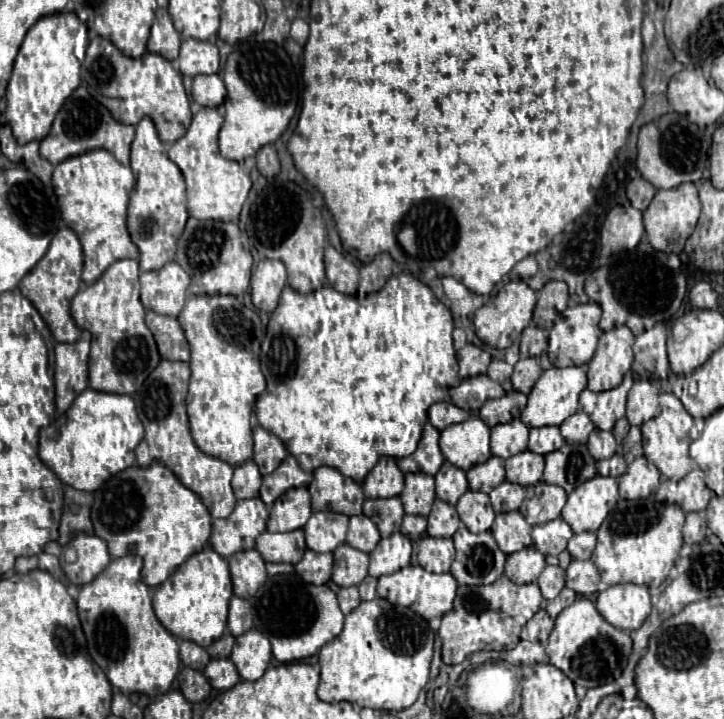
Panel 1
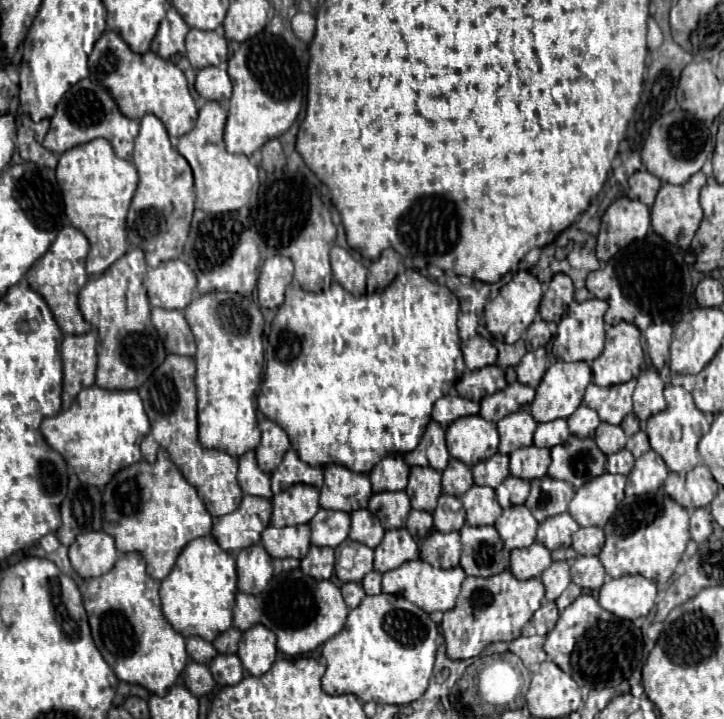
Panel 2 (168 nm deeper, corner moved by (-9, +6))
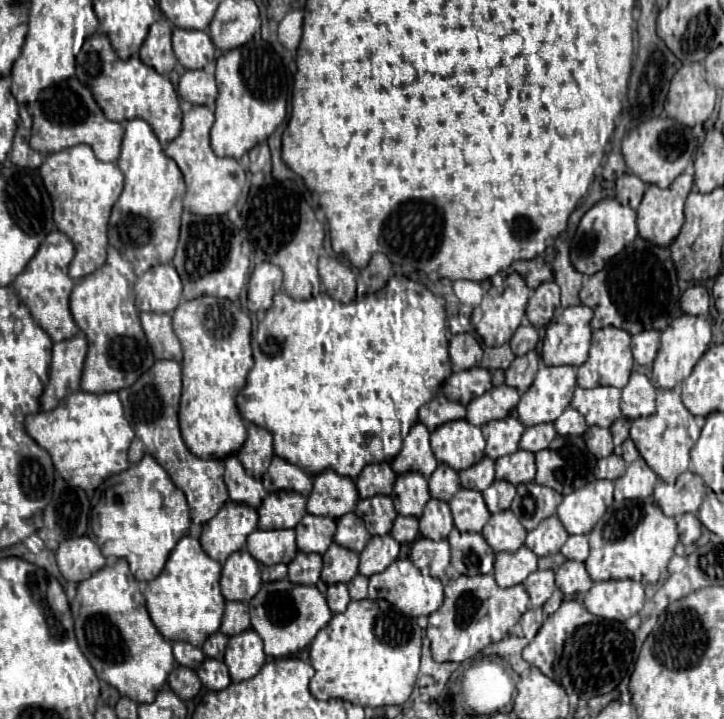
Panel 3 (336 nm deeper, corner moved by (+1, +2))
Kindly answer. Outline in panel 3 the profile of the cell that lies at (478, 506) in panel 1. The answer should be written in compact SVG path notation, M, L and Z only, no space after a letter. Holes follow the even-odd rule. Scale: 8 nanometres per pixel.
M460 489L448 505L452 509L454 525L460 531L482 531L482 527L490 519L490 511L480 491Z

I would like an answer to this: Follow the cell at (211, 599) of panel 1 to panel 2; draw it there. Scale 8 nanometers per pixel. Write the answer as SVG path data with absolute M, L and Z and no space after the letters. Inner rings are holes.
M212 535L192 539L176 559L174 569L160 581L162 613L168 623L182 635L198 635L214 641L232 627L232 609L236 597L236 559L222 551Z

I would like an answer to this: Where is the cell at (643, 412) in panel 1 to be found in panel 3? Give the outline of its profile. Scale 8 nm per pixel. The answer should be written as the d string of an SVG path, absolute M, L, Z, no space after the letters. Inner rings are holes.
M632 373L628 385L622 389L622 399L620 399L620 409L622 415L628 419L638 419L638 417L648 417L656 411L654 405L656 393L654 385L644 373Z

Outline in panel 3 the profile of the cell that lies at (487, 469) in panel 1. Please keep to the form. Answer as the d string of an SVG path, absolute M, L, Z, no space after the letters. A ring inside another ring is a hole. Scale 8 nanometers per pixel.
M484 457L470 469L460 471L460 485L464 489L484 491L492 485L492 481L494 481L494 461L490 457Z

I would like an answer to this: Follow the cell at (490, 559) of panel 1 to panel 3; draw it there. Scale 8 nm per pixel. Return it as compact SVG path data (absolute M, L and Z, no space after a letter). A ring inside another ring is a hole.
M456 527L448 535L452 567L460 575L482 575L494 569L494 551L480 533L464 533Z

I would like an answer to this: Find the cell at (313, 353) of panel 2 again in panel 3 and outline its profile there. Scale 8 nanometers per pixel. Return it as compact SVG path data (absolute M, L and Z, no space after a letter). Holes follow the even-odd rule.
M404 275L390 277L390 281L386 283L386 287L382 291L362 299L355 299L348 305L332 299L330 295L316 295L308 301L298 301L298 299L292 299L290 295L286 295L284 291L278 291L274 295L272 307L266 311L264 321L260 321L260 325L256 329L256 335L252 339L252 351L254 351L254 367L248 373L246 387L240 391L240 395L236 399L240 415L244 419L268 429L274 437L274 453L278 457L290 461L292 465L306 469L306 473L310 473L310 475L318 475L326 469L332 469L336 473L356 479L358 473L366 465L378 463L378 461L392 461L400 453L404 437L408 435L412 425L418 421L418 409L426 401L432 401L436 397L440 385L444 383L444 379L448 379L452 375L452 365L450 365L450 357L448 357L448 339L446 339L444 299L432 295L424 285L412 281Z

